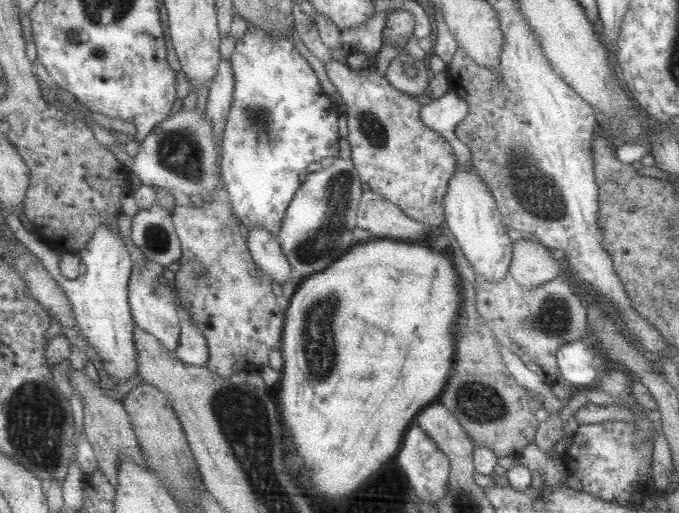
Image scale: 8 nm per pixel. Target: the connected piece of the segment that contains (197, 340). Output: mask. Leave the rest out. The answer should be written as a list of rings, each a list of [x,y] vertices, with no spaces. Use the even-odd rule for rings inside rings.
[[[182,302],[177,303],[180,317],[181,333],[178,339],[178,346],[174,354],[178,360],[194,366],[206,366],[209,361],[209,350],[206,344],[206,337],[195,327],[193,314],[188,307],[182,307]]]

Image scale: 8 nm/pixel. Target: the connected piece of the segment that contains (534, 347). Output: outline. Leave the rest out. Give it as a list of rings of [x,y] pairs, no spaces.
[[[508,270],[499,281],[491,281],[475,272],[476,311],[488,322],[500,346],[517,354],[524,364],[550,386],[560,375],[556,352],[564,344],[583,340],[587,329],[587,308],[576,294],[567,275],[526,290]]]

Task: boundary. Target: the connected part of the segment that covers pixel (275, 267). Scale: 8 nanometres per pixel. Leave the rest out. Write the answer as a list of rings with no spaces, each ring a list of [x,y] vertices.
[[[249,230],[247,247],[256,264],[273,276],[273,282],[283,285],[291,279],[291,264],[276,238],[268,230]]]

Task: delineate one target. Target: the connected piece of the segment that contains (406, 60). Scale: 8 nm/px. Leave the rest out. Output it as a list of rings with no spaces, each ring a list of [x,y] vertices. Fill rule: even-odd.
[[[410,55],[401,56],[400,58],[392,59],[389,64],[385,76],[390,81],[390,84],[397,88],[399,91],[411,95],[423,95],[428,88],[429,81],[431,80],[428,75],[428,61],[427,59],[417,60]],[[409,64],[412,68],[416,68],[416,76],[410,76],[404,69],[404,66]]]

